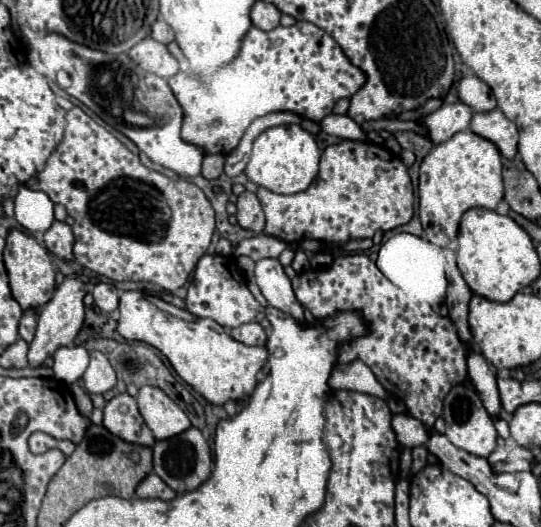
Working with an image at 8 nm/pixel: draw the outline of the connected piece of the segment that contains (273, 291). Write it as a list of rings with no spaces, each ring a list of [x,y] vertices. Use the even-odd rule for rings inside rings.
[[[275,258],[259,260],[255,264],[255,280],[257,280],[261,294],[271,306],[275,306],[281,312],[291,314],[301,324],[305,322],[303,306],[297,302],[293,288],[291,288],[291,280],[283,272],[283,266],[279,264],[279,260]]]

